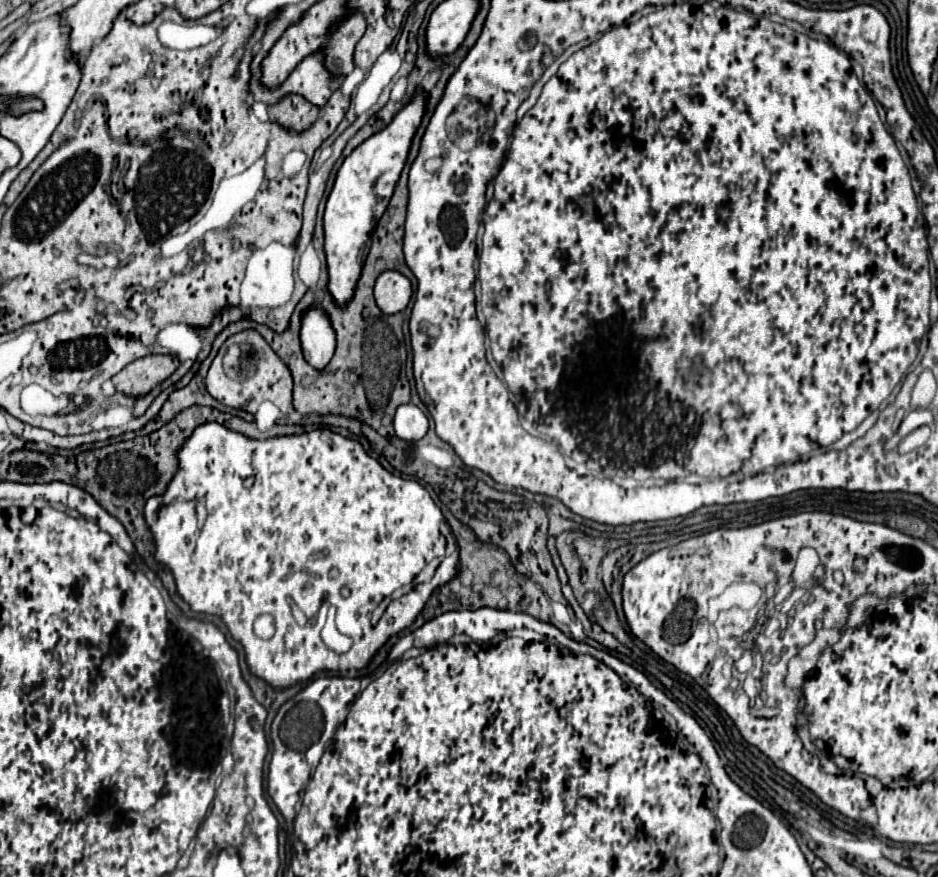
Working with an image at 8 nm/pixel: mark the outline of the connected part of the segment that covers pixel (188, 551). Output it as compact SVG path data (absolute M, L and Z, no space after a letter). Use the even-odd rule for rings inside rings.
M212 422L212 424L202 424L200 428L196 428L196 432L184 442L184 448L180 450L178 458L180 458L180 470L174 476L172 484L168 486L168 492L164 496L154 496L146 504L146 520L148 520L148 526L152 528L152 534L154 534L154 540L156 540L156 560L172 570L172 574L176 578L178 594L190 604L190 608L194 612L214 614L214 616L220 616L226 622L230 634L244 646L246 662L248 662L252 674L264 678L274 688L288 688L296 682L308 680L312 674L316 674L320 670L360 670L360 668L364 668L370 662L370 658L378 652L378 648L392 634L398 634L400 630L404 630L406 626L410 626L414 622L414 618L418 616L418 612L426 604L432 590L438 588L440 584L446 584L456 574L458 546L456 546L456 540L452 536L450 526L446 524L440 508L430 498L428 490L422 488L414 480L404 480L400 476L390 474L374 458L370 458L358 442L348 440L340 434L334 434L330 430L314 430L314 432L306 432L306 434L298 434L298 436L252 440L252 438L246 438L238 432L232 432L232 430ZM200 496L204 500L204 514L206 514L204 520L200 518ZM434 558L440 558L442 562L438 564L438 568L436 568L436 572L434 572L434 576L428 584L414 586L402 598L398 598L394 602L390 600L390 604L384 608L384 612L378 618L372 618L372 612L378 606L382 606L382 602L386 598L390 598L394 590L398 590L404 584L410 584L414 580L414 576L420 572L420 568ZM330 606L336 606L336 610L338 610L336 612L338 630L346 632L354 640L352 648L346 654L336 654L336 652L328 650L324 646L324 642L320 640L320 630L322 630L322 624L324 624L324 612ZM260 614L272 614L274 616L276 634L270 640L258 638L252 630L252 624Z

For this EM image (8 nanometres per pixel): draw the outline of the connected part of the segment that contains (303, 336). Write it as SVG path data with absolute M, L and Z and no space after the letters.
M310 308L302 316L300 340L308 364L316 370L324 370L334 356L336 336L332 326L328 324L328 318L324 316L324 312L320 312L320 308Z

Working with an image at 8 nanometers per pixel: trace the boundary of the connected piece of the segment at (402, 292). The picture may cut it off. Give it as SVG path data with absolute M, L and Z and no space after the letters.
M386 270L376 280L374 298L384 314L398 314L408 306L412 298L410 280L396 270Z

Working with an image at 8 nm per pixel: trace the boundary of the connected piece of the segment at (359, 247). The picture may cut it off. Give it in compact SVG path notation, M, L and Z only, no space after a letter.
M416 90L410 102L392 118L392 122L384 130L364 140L358 148L354 148L338 170L324 210L324 250L328 260L328 292L334 304L340 308L344 308L354 298L356 284L370 250L372 232L394 194L394 186L406 164L412 138L422 124L428 96L428 92Z

